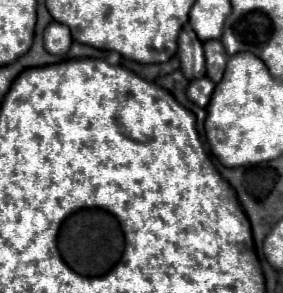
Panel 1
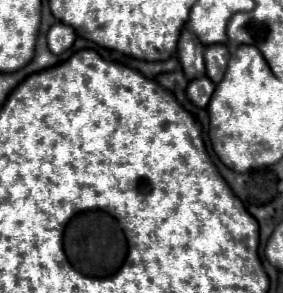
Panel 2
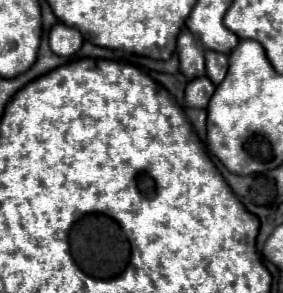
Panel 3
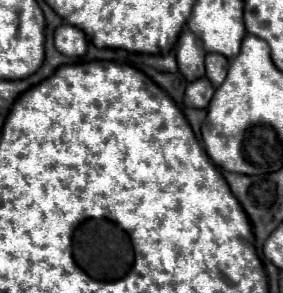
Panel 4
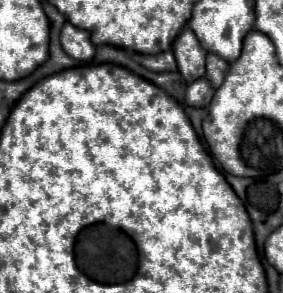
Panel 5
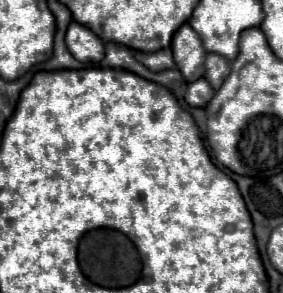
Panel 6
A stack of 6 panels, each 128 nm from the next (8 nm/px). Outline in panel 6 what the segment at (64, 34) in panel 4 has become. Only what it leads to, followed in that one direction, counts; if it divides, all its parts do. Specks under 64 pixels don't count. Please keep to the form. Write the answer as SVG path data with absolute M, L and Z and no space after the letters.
M72 22L66 32L66 46L70 54L84 64L98 64L104 58L104 44L102 40L82 24Z

